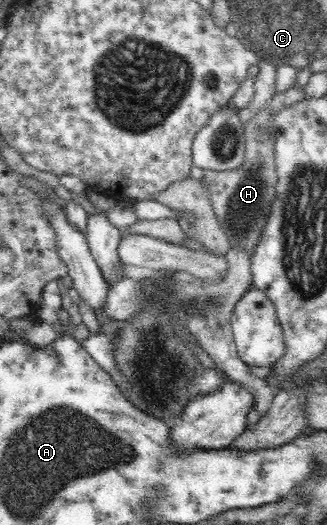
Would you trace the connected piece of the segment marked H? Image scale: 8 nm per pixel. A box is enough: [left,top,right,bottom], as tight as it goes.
[200,83,304,257]

